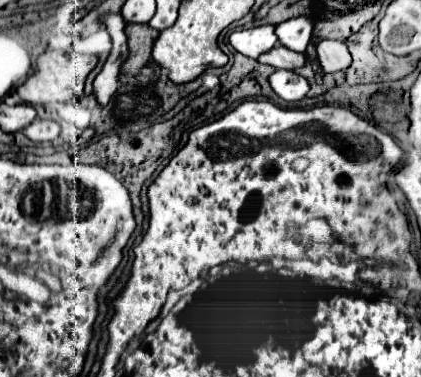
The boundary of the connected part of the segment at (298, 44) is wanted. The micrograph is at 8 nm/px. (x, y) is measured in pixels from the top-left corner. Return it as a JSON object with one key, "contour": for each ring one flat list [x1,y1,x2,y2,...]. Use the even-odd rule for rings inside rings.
{"contour":[[295,17,275,27,279,43,297,53,305,53,311,41,311,31,313,31,313,21,309,17]]}

